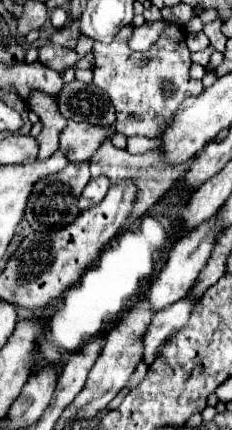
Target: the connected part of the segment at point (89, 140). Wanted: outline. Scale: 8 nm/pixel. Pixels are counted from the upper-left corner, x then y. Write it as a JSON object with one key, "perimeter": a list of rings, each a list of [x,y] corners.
{"perimeter":[[[72,119],[60,135],[60,149],[70,161],[88,161],[112,133],[114,127],[96,127]]]}

